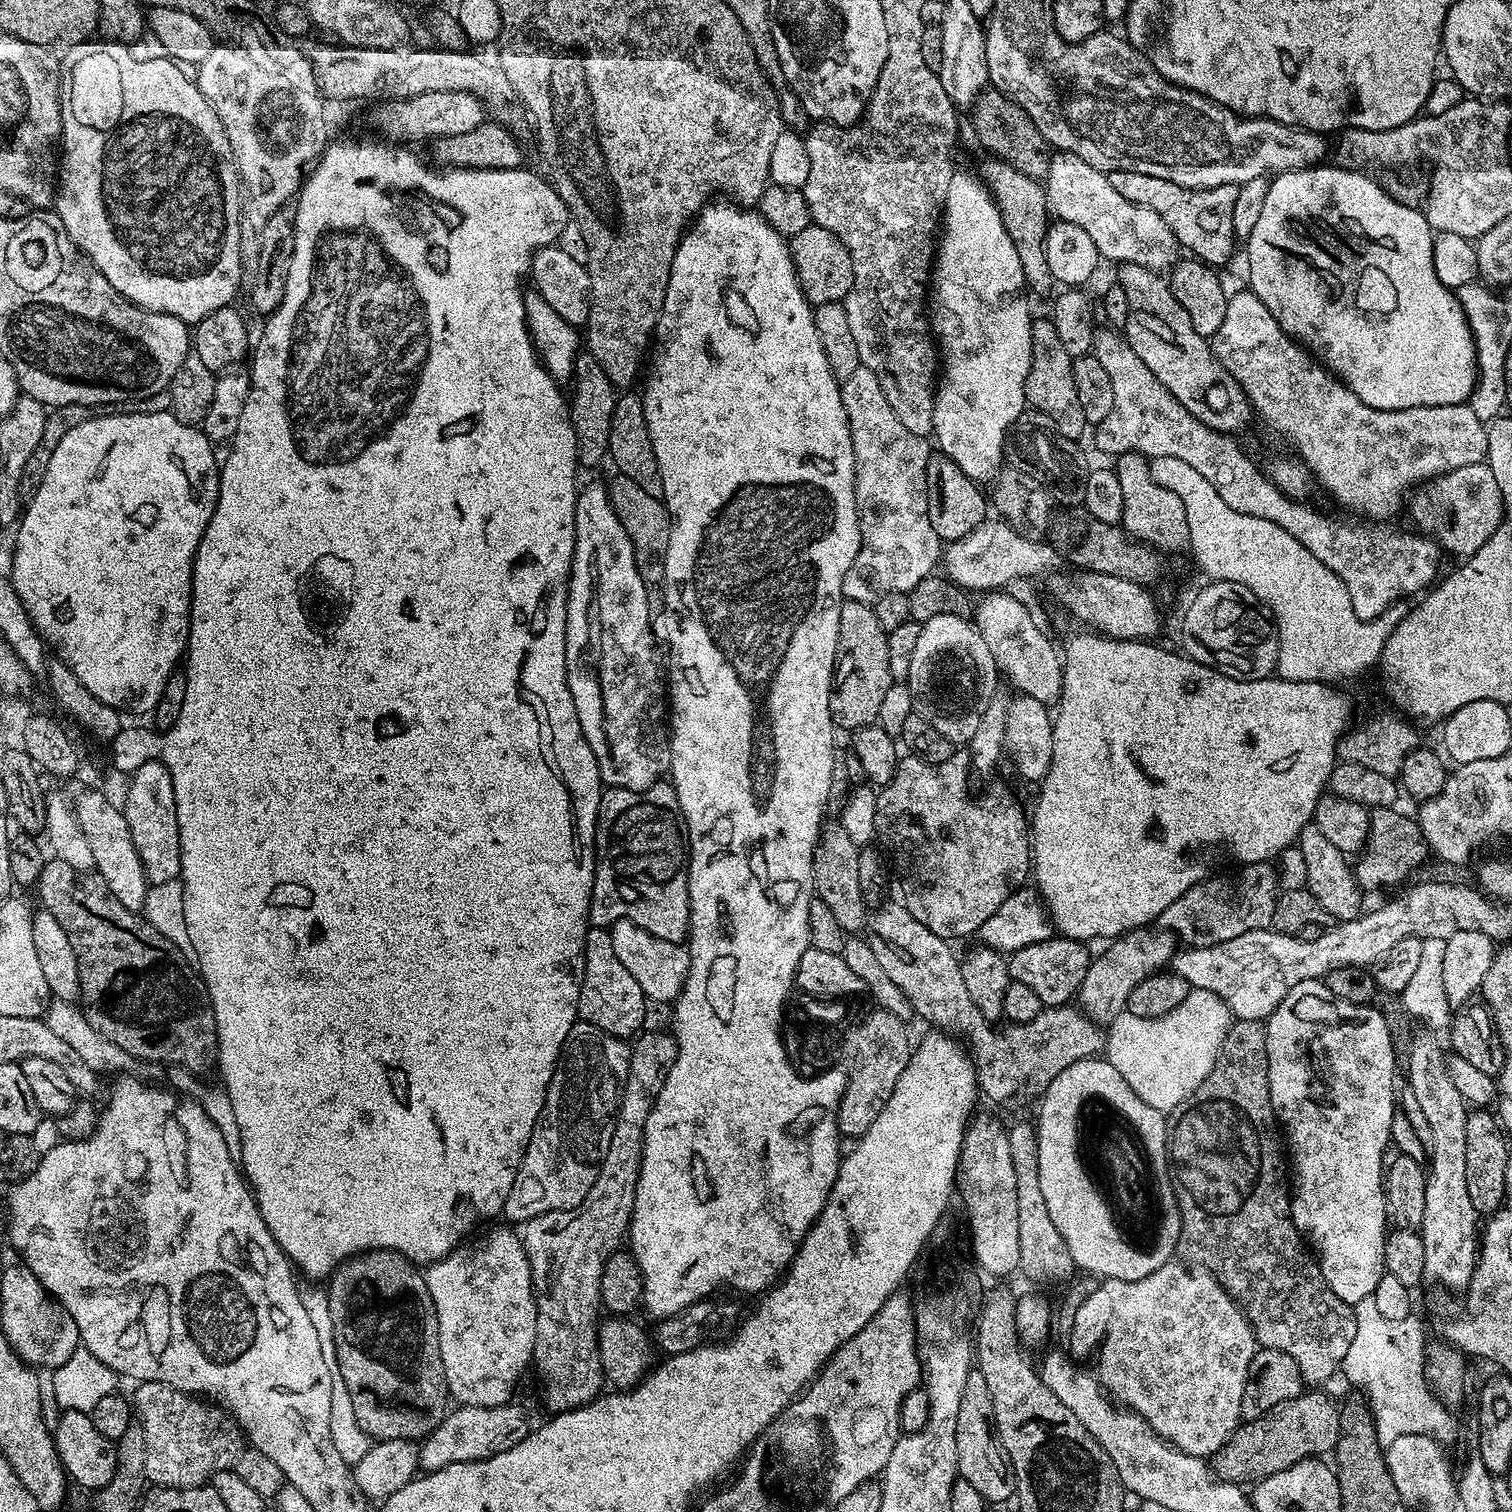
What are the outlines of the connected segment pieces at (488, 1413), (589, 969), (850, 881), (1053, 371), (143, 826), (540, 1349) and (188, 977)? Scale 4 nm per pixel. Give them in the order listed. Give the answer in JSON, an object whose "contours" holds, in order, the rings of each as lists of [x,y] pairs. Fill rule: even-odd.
{"contours":[[[[509,1402],[502,1406],[487,1408],[486,1406],[456,1406],[445,1415],[429,1436],[425,1436],[420,1449],[420,1468],[425,1473],[437,1472],[446,1466],[454,1466],[462,1462],[485,1460],[494,1454],[502,1454],[502,1450],[510,1450],[510,1446],[518,1446],[522,1438],[530,1431],[528,1416],[516,1405]]],[[[589,927],[584,939],[584,977],[578,998],[578,1016],[583,1023],[606,1030],[611,1036],[632,1038],[645,1027],[644,1015],[650,1007],[642,986],[622,966],[614,950],[611,931]],[[644,1024],[644,1025],[643,1025]],[[629,1036],[629,1037],[628,1037]]],[[[840,822],[825,823],[820,830],[820,839],[816,842],[816,849],[812,855],[812,886],[815,895],[822,902],[826,902],[826,906],[830,906],[830,910],[834,913],[834,918],[838,922],[838,926],[842,926],[842,930],[846,934],[860,934],[866,928],[866,916],[864,920],[864,893],[865,887],[859,882],[859,854],[861,845],[855,844],[850,840],[850,836],[846,834],[846,830]]],[[[1051,318],[1033,319],[1030,330],[1032,353],[1030,370],[1026,374],[1024,398],[1029,409],[1046,414],[1050,422],[1066,438],[1079,441],[1080,435],[1089,427],[1086,414],[1082,414],[1082,405],[1078,403],[1078,389],[1074,386],[1073,356],[1066,354],[1066,348],[1058,339],[1058,330],[1054,330]]],[[[151,760],[138,766],[138,770],[131,773],[130,780],[132,785],[128,788],[128,797],[122,800],[122,811],[130,826],[130,838],[134,838],[134,850],[138,850],[138,858],[146,870],[149,885],[178,880],[182,866],[182,850],[178,834],[178,814],[174,802],[174,782],[170,778],[170,770],[164,765],[163,760]]],[[[644,1030],[635,1037],[634,1043],[630,1048],[628,1058],[628,1077],[624,1083],[624,1091],[620,1094],[620,1105],[616,1110],[616,1125],[614,1126],[614,1134],[610,1138],[610,1150],[606,1150],[606,1158],[600,1164],[600,1173],[594,1182],[594,1186],[590,1190],[590,1194],[586,1194],[586,1198],[577,1208],[570,1210],[558,1210],[557,1212],[547,1212],[538,1218],[527,1221],[523,1225],[522,1239],[524,1249],[528,1255],[528,1261],[532,1267],[532,1283],[539,1295],[536,1297],[536,1345],[532,1351],[532,1359],[534,1361],[534,1372],[540,1375],[540,1380],[544,1383],[544,1404],[549,1408],[549,1413],[569,1412],[572,1408],[580,1408],[584,1404],[589,1404],[595,1400],[597,1396],[605,1391],[606,1377],[604,1374],[604,1366],[600,1361],[600,1338],[598,1335],[598,1319],[596,1315],[602,1312],[602,1301],[600,1298],[600,1279],[602,1278],[602,1270],[606,1266],[606,1262],[612,1257],[613,1252],[621,1247],[620,1239],[625,1239],[626,1233],[629,1231],[632,1222],[632,1211],[634,1210],[634,1198],[636,1197],[636,1187],[638,1186],[638,1174],[642,1166],[642,1150],[644,1149],[644,1127],[646,1126],[646,1118],[650,1118],[650,1110],[654,1106],[654,1102],[658,1098],[658,1094],[662,1090],[662,1086],[666,1082],[666,1078],[670,1074],[670,1066],[674,1066],[676,1061],[676,1037],[671,1031],[664,1032],[648,1032]]],[[[52,858],[45,863],[39,888],[43,911],[58,918],[62,930],[66,930],[66,938],[70,938],[70,946],[74,946],[80,979],[79,1003],[90,1026],[139,1062],[157,1066],[172,1064],[193,1074],[208,1072],[211,1068],[213,1071],[218,1045],[212,999],[189,957],[170,938],[162,938],[143,915],[122,906],[95,871],[74,870],[74,866]]]]}

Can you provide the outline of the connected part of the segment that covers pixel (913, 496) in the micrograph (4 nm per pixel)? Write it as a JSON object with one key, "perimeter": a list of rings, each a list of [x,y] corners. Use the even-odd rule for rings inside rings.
{"perimeter":[[[862,366],[858,370],[854,370],[854,374],[850,374],[850,378],[846,378],[841,383],[840,393],[842,394],[842,406],[846,406],[846,418],[850,422],[850,442],[854,446],[854,494],[856,495],[856,513],[860,519],[860,549],[842,582],[842,590],[845,600],[875,605],[876,601],[881,600],[886,594],[895,592],[907,594],[910,590],[914,590],[914,586],[918,586],[918,582],[922,582],[922,578],[933,575],[937,571],[942,560],[942,542],[938,538],[938,534],[934,534],[934,526],[930,526],[930,514],[928,513],[926,466],[930,455],[929,441],[918,434],[910,434],[910,430],[906,430],[906,426],[902,426],[902,422],[898,422],[898,414],[894,414],[894,410],[890,410],[890,402],[886,402],[886,394],[882,394],[882,386],[879,384],[878,378],[874,378],[874,374],[869,368]]]}

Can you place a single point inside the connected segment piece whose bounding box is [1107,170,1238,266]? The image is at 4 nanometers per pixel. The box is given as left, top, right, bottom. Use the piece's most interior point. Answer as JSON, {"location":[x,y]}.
{"location":[1202,219]}

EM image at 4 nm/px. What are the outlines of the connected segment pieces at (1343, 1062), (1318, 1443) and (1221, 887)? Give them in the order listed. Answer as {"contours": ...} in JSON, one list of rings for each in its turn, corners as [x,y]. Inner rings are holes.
{"contours":[[[[1320,980],[1298,982],[1286,998],[1282,998],[1271,1016],[1266,1021],[1266,1058],[1268,1059],[1268,1089],[1272,1111],[1276,1114],[1279,1127],[1282,1129],[1283,1139],[1286,1141],[1287,1151],[1290,1153],[1290,1168],[1296,1171],[1296,1189],[1290,1192],[1292,1201],[1292,1221],[1301,1236],[1310,1245],[1311,1251],[1318,1257],[1320,1273],[1324,1281],[1342,1298],[1342,1302],[1355,1306],[1362,1302],[1362,1298],[1371,1296],[1378,1282],[1384,1277],[1384,1238],[1390,1221],[1385,1208],[1384,1177],[1386,1157],[1384,1151],[1389,1151],[1392,1135],[1392,1115],[1398,1111],[1398,1087],[1396,1088],[1396,1048],[1392,1045],[1392,1032],[1388,1029],[1388,1020],[1372,1004],[1355,1004],[1336,1000],[1330,994],[1328,987]]],[[[1305,1390],[1286,1402],[1278,1402],[1274,1410],[1257,1420],[1241,1423],[1223,1448],[1211,1457],[1211,1471],[1226,1483],[1248,1486],[1299,1460],[1323,1457],[1323,1452],[1331,1453],[1338,1442],[1340,1407],[1324,1390]]],[[[1271,863],[1243,865],[1233,876],[1213,875],[1196,884],[1164,912],[1162,924],[1177,941],[1194,948],[1205,948],[1238,934],[1272,928],[1278,895],[1278,872]]]]}

